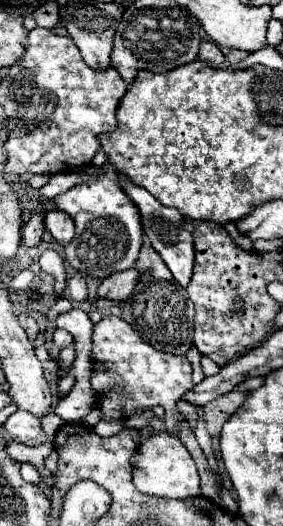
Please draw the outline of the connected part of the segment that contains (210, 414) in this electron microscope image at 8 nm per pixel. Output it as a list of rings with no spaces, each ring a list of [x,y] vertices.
[[[234,390],[224,396],[218,396],[214,402],[208,402],[204,406],[204,418],[208,422],[210,436],[220,436],[222,424],[234,414],[234,410],[238,410],[238,406],[244,402],[244,398],[246,398],[246,392],[238,394],[238,390]]]

